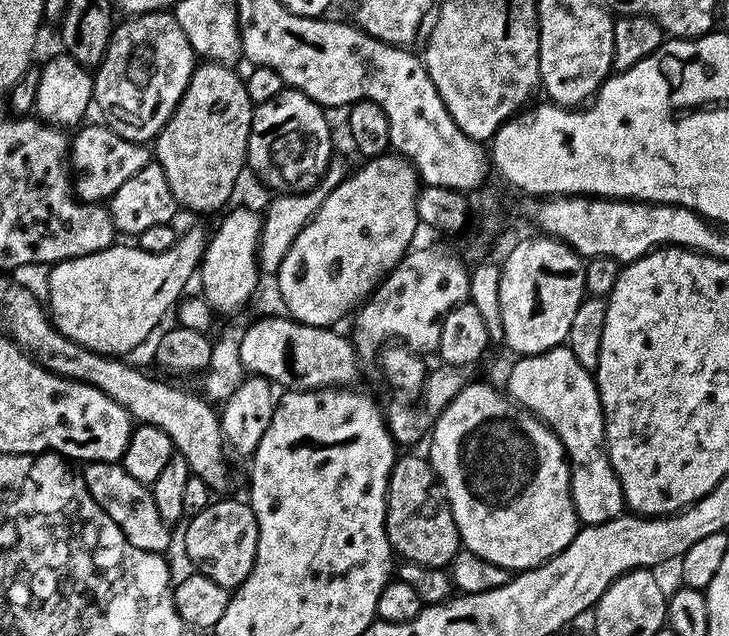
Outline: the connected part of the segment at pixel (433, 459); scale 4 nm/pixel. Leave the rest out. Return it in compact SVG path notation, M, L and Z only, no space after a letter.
M465 383L464 389L442 409L430 429L430 441L432 440L430 463L433 472L436 473L436 479L440 481L444 489L444 495L448 498L448 505L454 514L461 545L467 551L478 554L478 558L486 558L486 562L494 562L494 566L502 566L519 574L526 568L537 568L539 564L545 564L551 556L561 552L575 538L578 521L576 507L572 501L572 474L560 437L552 433L552 429L542 423L537 416L533 416L532 413L520 407L515 400L505 395L501 389L500 392L488 384Z

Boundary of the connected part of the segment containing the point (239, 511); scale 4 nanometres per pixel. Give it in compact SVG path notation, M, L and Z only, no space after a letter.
M213 499L202 514L187 521L184 552L192 559L192 568L206 578L214 578L218 586L234 590L250 574L258 550L258 522L251 504L240 500Z

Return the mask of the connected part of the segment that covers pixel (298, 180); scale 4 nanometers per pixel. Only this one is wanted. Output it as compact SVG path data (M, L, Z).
M285 87L270 102L262 102L252 109L250 122L250 138L248 139L247 167L276 194L291 194L293 192L309 192L319 184L324 177L328 163L334 159L332 152L332 128L328 125L325 109L315 104L309 96L297 92L296 89Z

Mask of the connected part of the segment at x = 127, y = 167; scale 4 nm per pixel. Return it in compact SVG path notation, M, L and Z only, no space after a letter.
M95 123L77 127L76 136L74 132L70 140L70 172L74 177L74 195L85 204L111 200L122 182L134 178L142 166L150 163L150 148L147 143L127 140L114 134L114 130L110 130L107 124Z

